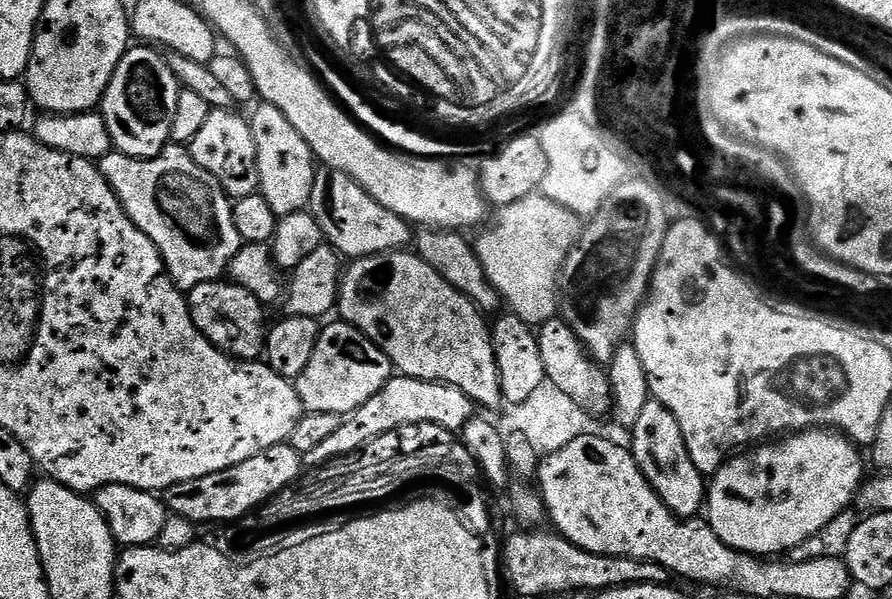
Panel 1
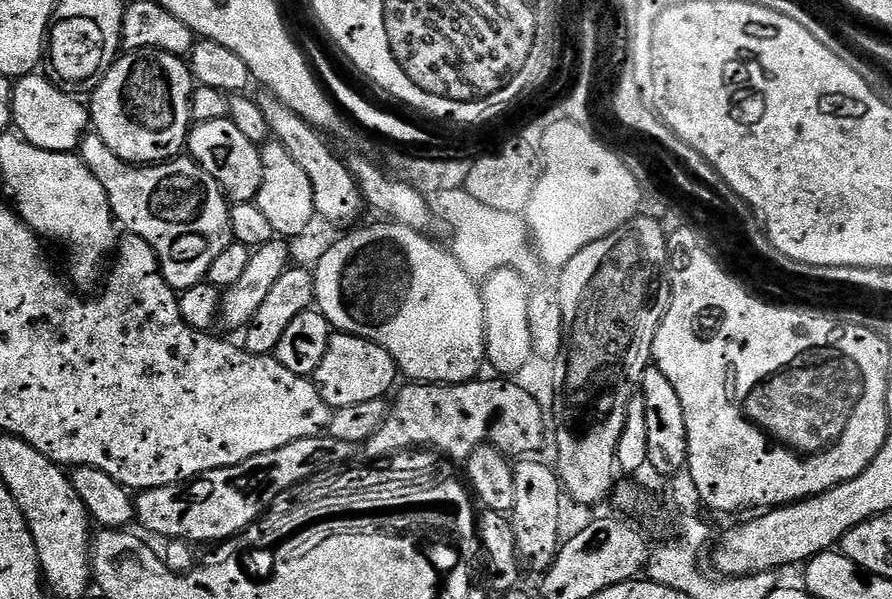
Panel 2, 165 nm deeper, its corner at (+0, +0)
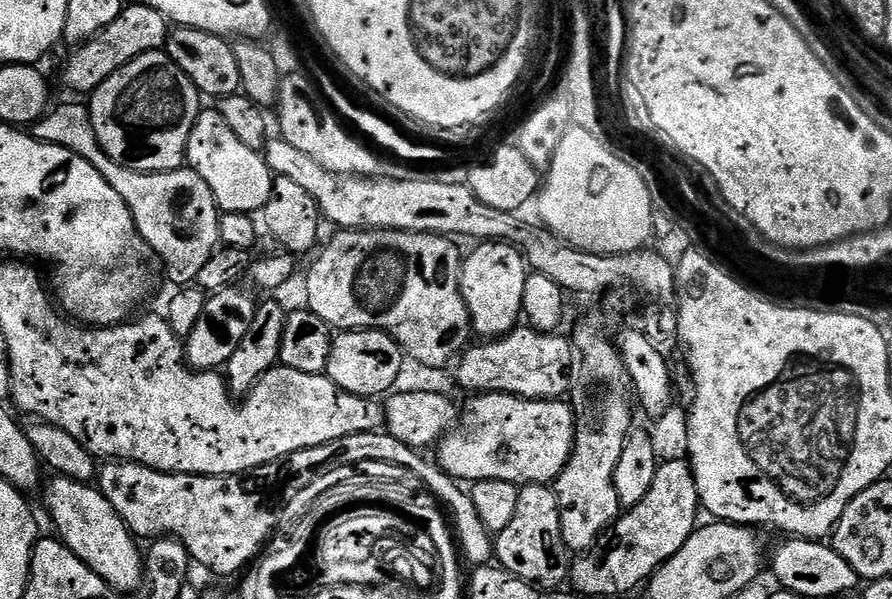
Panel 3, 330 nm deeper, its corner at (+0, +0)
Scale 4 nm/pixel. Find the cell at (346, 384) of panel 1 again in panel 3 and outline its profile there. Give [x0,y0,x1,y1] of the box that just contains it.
[326,328,406,398]

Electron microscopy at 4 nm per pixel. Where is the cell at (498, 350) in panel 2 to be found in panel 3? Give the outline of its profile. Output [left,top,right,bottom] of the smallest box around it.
[460,242,530,338]

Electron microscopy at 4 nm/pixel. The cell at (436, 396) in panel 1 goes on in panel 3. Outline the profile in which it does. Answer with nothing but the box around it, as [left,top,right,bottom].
[435,392,576,486]

